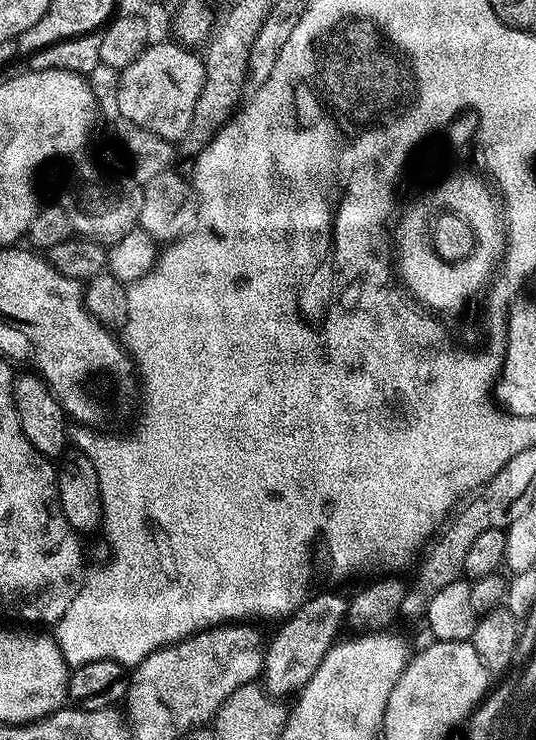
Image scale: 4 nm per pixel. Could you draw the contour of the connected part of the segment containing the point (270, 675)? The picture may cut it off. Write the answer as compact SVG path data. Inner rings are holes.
M332 590L317 591L281 623L284 625L276 637L267 643L262 684L269 693L278 698L288 698L291 692L292 695L299 693L308 685L310 678L314 678L314 670L322 666L322 658L326 658L332 645L337 643L340 627L345 627L348 618L349 597L335 596L334 593Z

